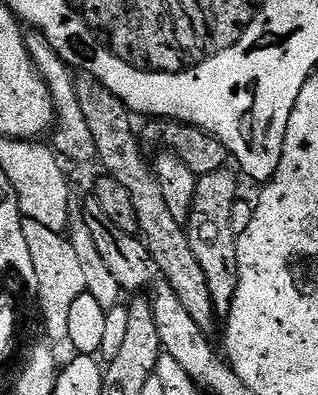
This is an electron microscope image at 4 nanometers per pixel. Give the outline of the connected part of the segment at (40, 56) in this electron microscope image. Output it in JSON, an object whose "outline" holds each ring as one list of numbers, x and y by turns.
{"outline":[[29,30,25,32,25,45,29,50,29,56,33,64,39,70,39,74,45,79,49,86,49,96,53,99,53,110,55,113,55,131,52,133,53,144,69,160,77,164,85,164,88,160,96,161,97,150,95,139,92,137,91,129,87,124,87,118,83,116,82,107,76,98,76,86,74,84,74,73,63,58,47,42,45,35,40,30]]}

